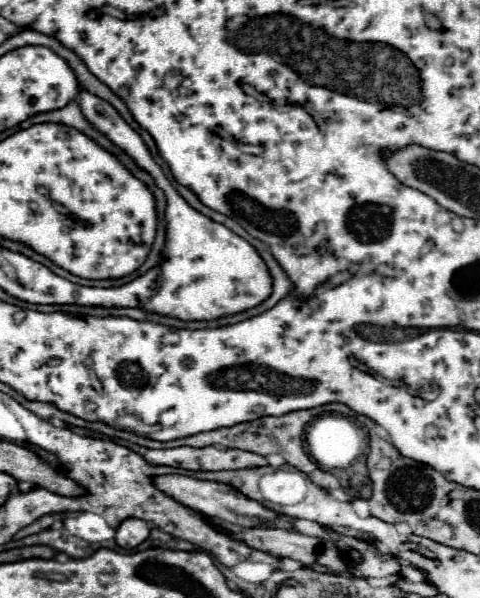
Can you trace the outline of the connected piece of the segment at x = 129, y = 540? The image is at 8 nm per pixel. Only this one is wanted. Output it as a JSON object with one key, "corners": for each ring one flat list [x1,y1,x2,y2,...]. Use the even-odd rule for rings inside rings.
{"corners":[[125,519,119,527,117,527,117,535,115,541,119,547,123,549,135,549,137,545,141,545,145,539,149,537,149,525,141,519]]}

